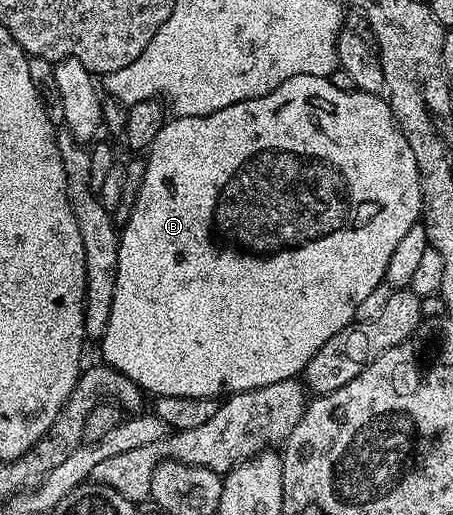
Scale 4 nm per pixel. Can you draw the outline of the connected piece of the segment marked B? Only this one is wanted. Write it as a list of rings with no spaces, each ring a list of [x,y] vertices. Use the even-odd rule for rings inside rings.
[[[298,75],[294,79],[286,79],[270,95],[262,95],[258,99],[246,99],[242,103],[234,103],[230,107],[222,107],[222,111],[214,111],[205,117],[177,117],[165,120],[161,130],[155,135],[152,145],[146,150],[145,178],[142,179],[141,190],[138,191],[137,203],[130,212],[129,221],[119,230],[120,246],[118,247],[118,263],[116,264],[116,282],[114,283],[114,303],[110,307],[110,323],[106,327],[104,336],[99,342],[104,352],[103,360],[112,368],[126,375],[132,382],[139,385],[145,394],[156,397],[210,397],[223,398],[225,395],[250,391],[258,387],[266,387],[270,383],[282,383],[299,378],[304,368],[318,355],[318,347],[326,343],[326,339],[334,339],[342,327],[352,324],[356,320],[356,308],[374,287],[378,287],[386,275],[386,263],[390,263],[390,254],[398,242],[406,236],[406,231],[414,227],[421,220],[424,194],[420,187],[420,172],[418,163],[414,159],[414,151],[410,151],[410,143],[406,143],[406,135],[400,130],[400,125],[388,106],[387,100],[378,93],[361,93],[355,87],[339,89],[335,80],[314,75]]]

